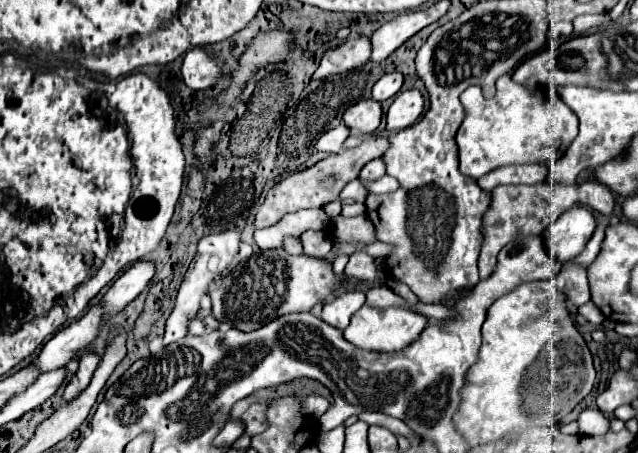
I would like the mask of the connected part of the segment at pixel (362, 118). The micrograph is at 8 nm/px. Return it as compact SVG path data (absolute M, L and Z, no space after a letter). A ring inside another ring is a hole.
M360 100L352 104L344 112L344 124L350 130L358 130L354 134L372 134L380 126L382 118L382 104L376 100Z

